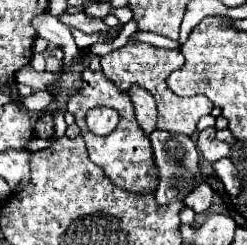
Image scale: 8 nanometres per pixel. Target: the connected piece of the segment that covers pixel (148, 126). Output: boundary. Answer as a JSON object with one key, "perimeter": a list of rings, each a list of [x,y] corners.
{"perimeter":[[[140,87],[130,89],[130,99],[134,105],[136,123],[144,135],[150,135],[156,129],[156,101],[152,101],[152,95]]]}

